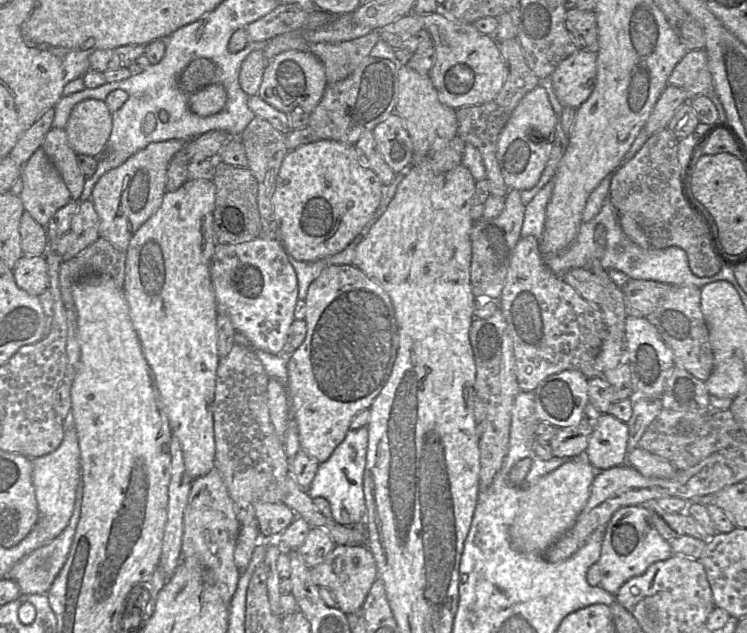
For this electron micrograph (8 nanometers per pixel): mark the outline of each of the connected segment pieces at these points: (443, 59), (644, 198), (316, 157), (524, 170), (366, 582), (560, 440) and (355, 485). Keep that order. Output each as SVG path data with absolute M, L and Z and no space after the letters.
M443 7L431 14L417 15L429 31L436 50L430 77L441 102L457 110L492 101L506 80L506 65L494 36L481 33L473 23L454 21Z
M668 128L651 135L641 149L611 175L609 198L619 213L631 216L642 228L654 248L664 249L678 246L685 250L691 271L699 277L711 277L717 274L722 264L714 255L708 238L708 229L704 219L685 199L680 182L681 165L678 158L679 139Z
M317 140L301 145L286 154L277 176L276 188L272 196L272 206L273 218L276 220L279 227L279 239L281 240L287 254L299 261L319 260L341 252L361 232L380 204L384 190L384 185L376 173L364 164L365 163L362 163L359 151L356 149L355 145L335 140Z
M540 84L519 101L497 144L497 159L510 189L527 190L539 182L550 157L557 121L558 115L553 110L548 93Z
M336 545L327 558L310 571L311 581L319 587L330 588L337 598L338 608L346 615L362 608L377 577L376 561L366 545Z
M590 402L585 408L584 416L577 426L558 429L549 442L552 453L560 458L578 458L584 455L588 441L593 433L601 413Z
M368 426L349 429L344 440L335 448L332 455L320 463L317 473L307 490L312 499L326 498L332 509L332 519L336 522L355 521L363 510L362 486L368 448Z

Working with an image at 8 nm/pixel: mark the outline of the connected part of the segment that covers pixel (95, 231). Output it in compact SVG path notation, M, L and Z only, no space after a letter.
M91 199L79 201L77 212L71 220L72 242L62 256L68 261L93 244L99 237L99 217Z

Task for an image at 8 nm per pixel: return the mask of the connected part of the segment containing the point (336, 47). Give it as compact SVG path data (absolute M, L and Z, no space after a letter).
M379 31L354 40L340 43L310 43L308 51L313 53L324 65L328 83L334 83L348 77L368 55L380 39Z

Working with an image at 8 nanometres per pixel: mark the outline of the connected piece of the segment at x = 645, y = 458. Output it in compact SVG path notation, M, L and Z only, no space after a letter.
M635 448L628 453L626 464L650 478L671 479L677 471L667 459L641 448Z

